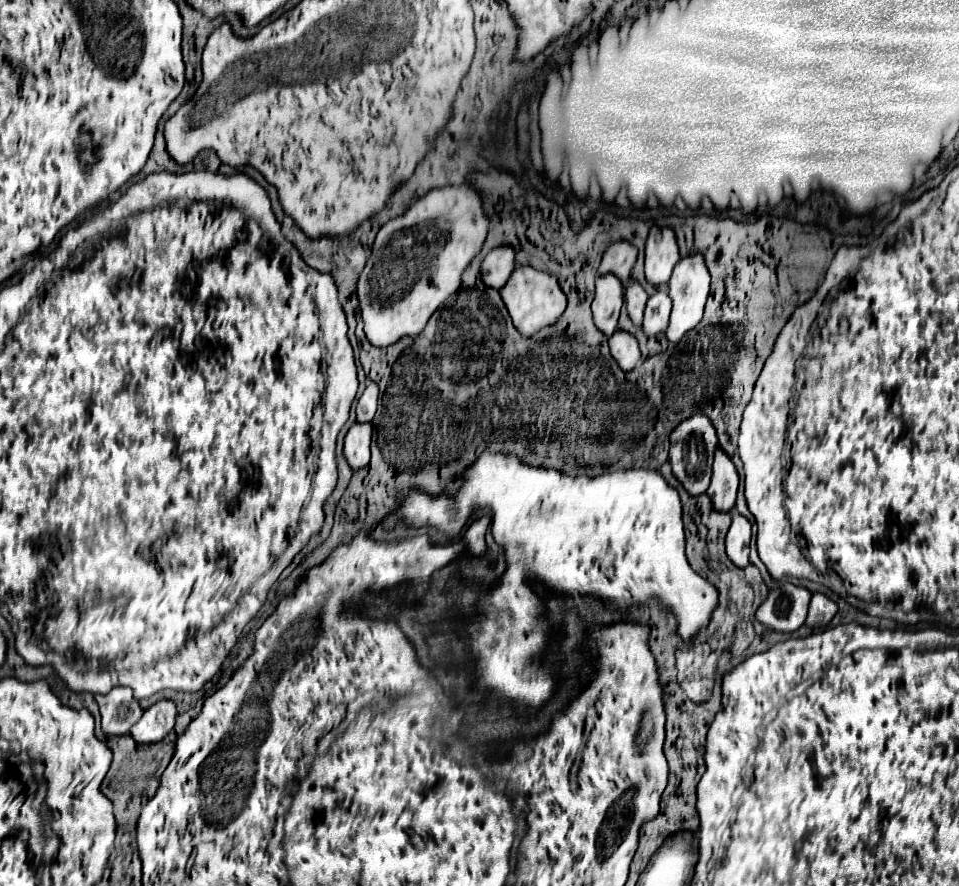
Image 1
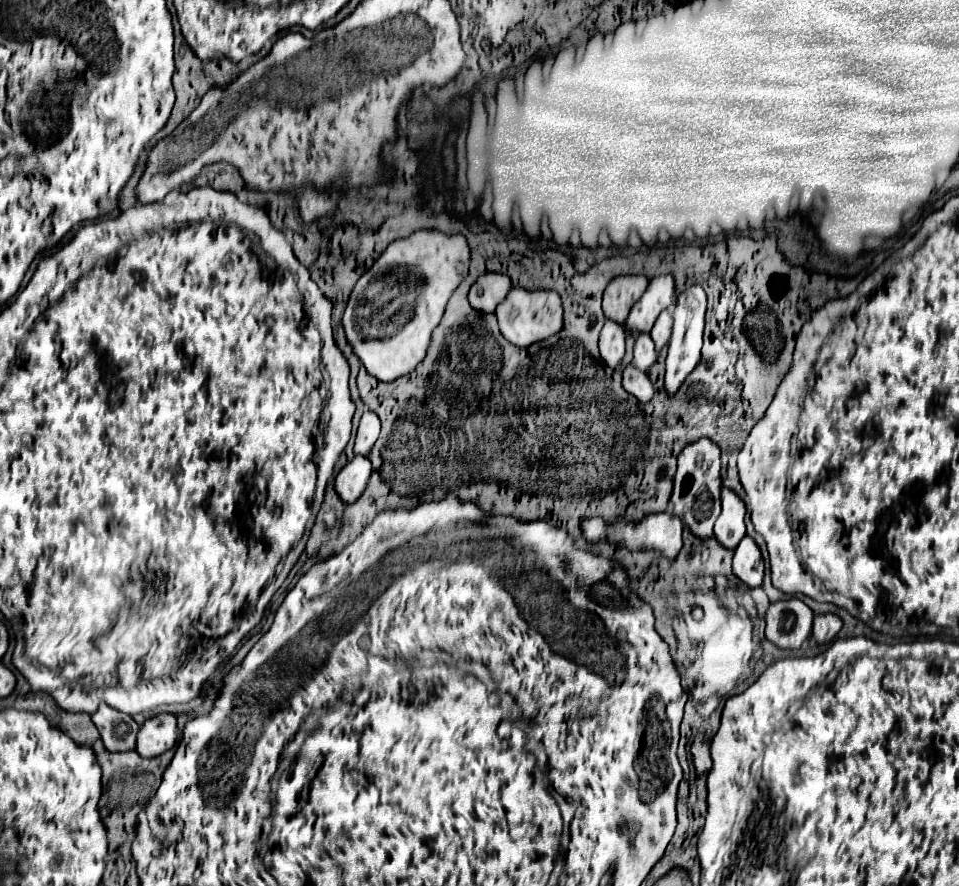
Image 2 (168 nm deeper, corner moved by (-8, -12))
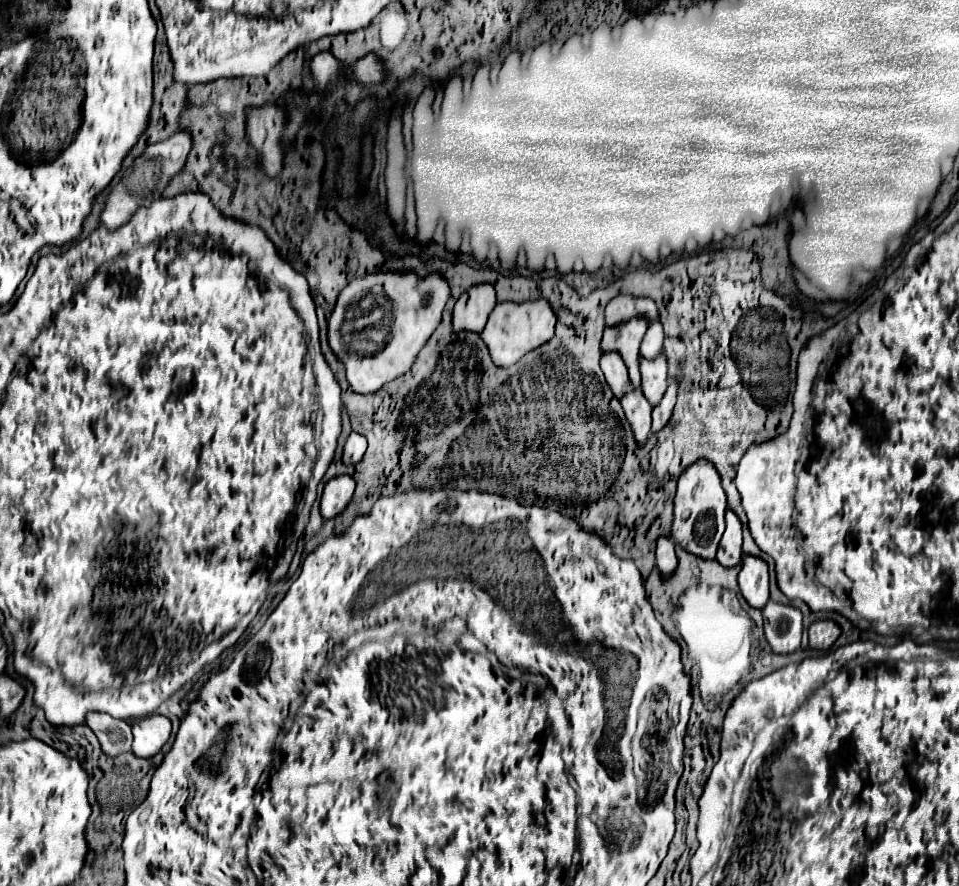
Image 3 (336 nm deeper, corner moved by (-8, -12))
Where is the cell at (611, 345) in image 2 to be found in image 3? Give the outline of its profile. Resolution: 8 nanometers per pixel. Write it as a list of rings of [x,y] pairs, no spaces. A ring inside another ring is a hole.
[[[619,353],[603,355],[601,357],[601,369],[605,373],[605,381],[611,387],[613,395],[617,399],[621,399],[627,393],[625,387],[629,383],[629,377],[627,377],[627,367],[623,365],[623,359],[619,357]]]

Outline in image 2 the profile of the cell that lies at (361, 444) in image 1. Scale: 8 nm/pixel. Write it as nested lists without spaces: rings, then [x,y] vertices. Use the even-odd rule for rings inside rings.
[[[355,455],[353,461],[349,461],[341,473],[335,477],[335,489],[341,495],[341,499],[345,503],[353,503],[355,499],[361,497],[361,493],[365,491],[369,477],[371,477],[371,461],[367,455],[359,457]]]

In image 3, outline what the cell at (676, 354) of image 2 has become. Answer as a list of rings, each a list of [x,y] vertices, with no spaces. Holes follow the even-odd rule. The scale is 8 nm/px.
[[[673,379],[671,383],[669,383],[669,389],[667,389],[667,393],[663,395],[663,399],[661,399],[661,403],[653,409],[653,425],[651,425],[651,433],[657,433],[659,429],[663,429],[667,423],[669,423],[669,419],[671,419],[671,411],[673,411],[673,405],[675,405],[675,397],[677,397],[677,381]]]

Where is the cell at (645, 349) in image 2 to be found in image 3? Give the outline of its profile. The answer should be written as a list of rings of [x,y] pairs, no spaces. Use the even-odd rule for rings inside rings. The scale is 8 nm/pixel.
[[[659,353],[655,359],[641,359],[641,393],[647,397],[651,407],[659,405],[663,391],[667,391],[667,357]]]

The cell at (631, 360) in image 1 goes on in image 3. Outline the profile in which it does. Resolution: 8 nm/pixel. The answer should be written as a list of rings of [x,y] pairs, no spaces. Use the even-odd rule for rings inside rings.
[[[629,391],[623,397],[621,405],[625,411],[625,419],[633,431],[633,439],[637,447],[645,447],[651,431],[651,411],[653,411],[651,405],[647,403],[641,391]]]

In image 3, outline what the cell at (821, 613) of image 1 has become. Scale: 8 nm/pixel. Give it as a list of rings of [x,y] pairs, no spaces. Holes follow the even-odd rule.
[[[817,621],[809,627],[807,633],[809,633],[809,647],[817,651],[825,651],[837,641],[841,629],[833,621]]]

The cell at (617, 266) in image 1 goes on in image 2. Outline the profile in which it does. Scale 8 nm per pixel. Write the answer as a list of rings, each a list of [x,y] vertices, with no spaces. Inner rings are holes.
[[[619,275],[615,277],[605,293],[603,293],[603,311],[607,319],[613,319],[617,323],[623,323],[627,319],[627,313],[635,301],[643,295],[647,289],[649,279],[645,275]]]

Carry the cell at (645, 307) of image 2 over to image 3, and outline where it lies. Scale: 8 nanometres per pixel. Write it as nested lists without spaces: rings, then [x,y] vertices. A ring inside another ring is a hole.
[[[633,317],[631,321],[617,325],[613,329],[603,331],[603,339],[601,339],[601,353],[611,353],[617,351],[621,355],[621,359],[625,361],[627,369],[629,369],[629,377],[633,381],[633,389],[639,389],[639,345],[641,339],[647,331],[649,323],[643,321],[643,317]]]

